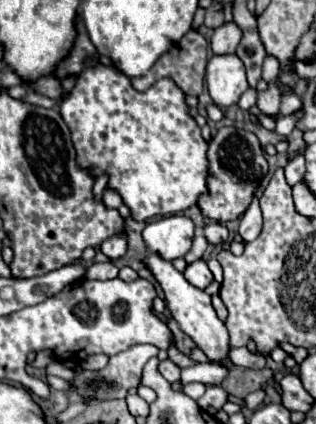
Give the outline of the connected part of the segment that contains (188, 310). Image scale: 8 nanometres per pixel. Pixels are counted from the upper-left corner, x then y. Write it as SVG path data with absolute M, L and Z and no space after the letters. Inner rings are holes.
M150 254L146 258L146 266L154 274L154 278L158 280L158 284L162 286L164 296L166 296L168 306L170 306L170 312L172 312L172 318L178 322L178 326L196 342L196 346L208 356L208 360L212 364L222 364L224 366L226 360L228 360L228 354L230 354L230 336L228 336L226 324L214 312L210 294L206 294L204 290L192 286L182 276L182 272L178 272L172 266L172 262L166 262L166 260L158 258L156 254Z

